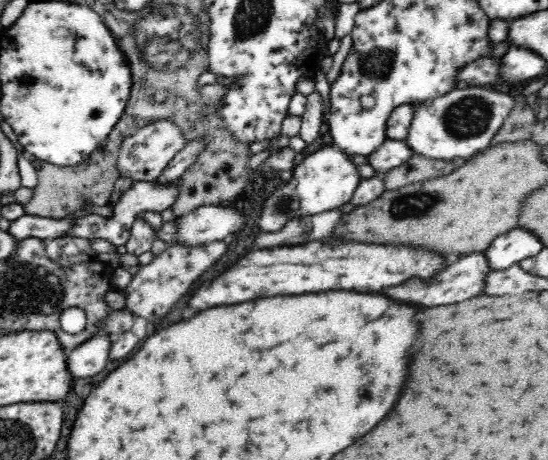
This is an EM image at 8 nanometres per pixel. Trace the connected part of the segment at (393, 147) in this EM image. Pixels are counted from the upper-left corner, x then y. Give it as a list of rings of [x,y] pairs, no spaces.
[[[385,139],[379,148],[370,154],[368,163],[378,170],[387,172],[391,168],[397,168],[400,164],[407,162],[414,150],[403,140]]]

